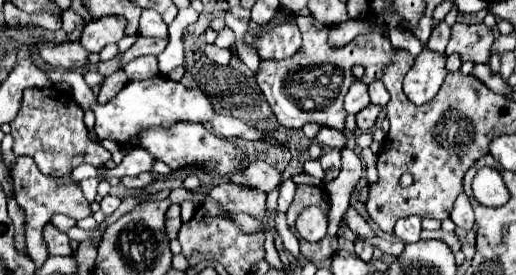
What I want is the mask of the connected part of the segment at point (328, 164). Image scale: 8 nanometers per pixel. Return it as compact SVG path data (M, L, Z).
M331 149L331 151L327 151L319 161L321 161L321 165L323 165L325 173L327 173L325 183L329 183L331 179L337 177L337 173L339 173L339 169L341 169L341 151L339 151L339 149Z

